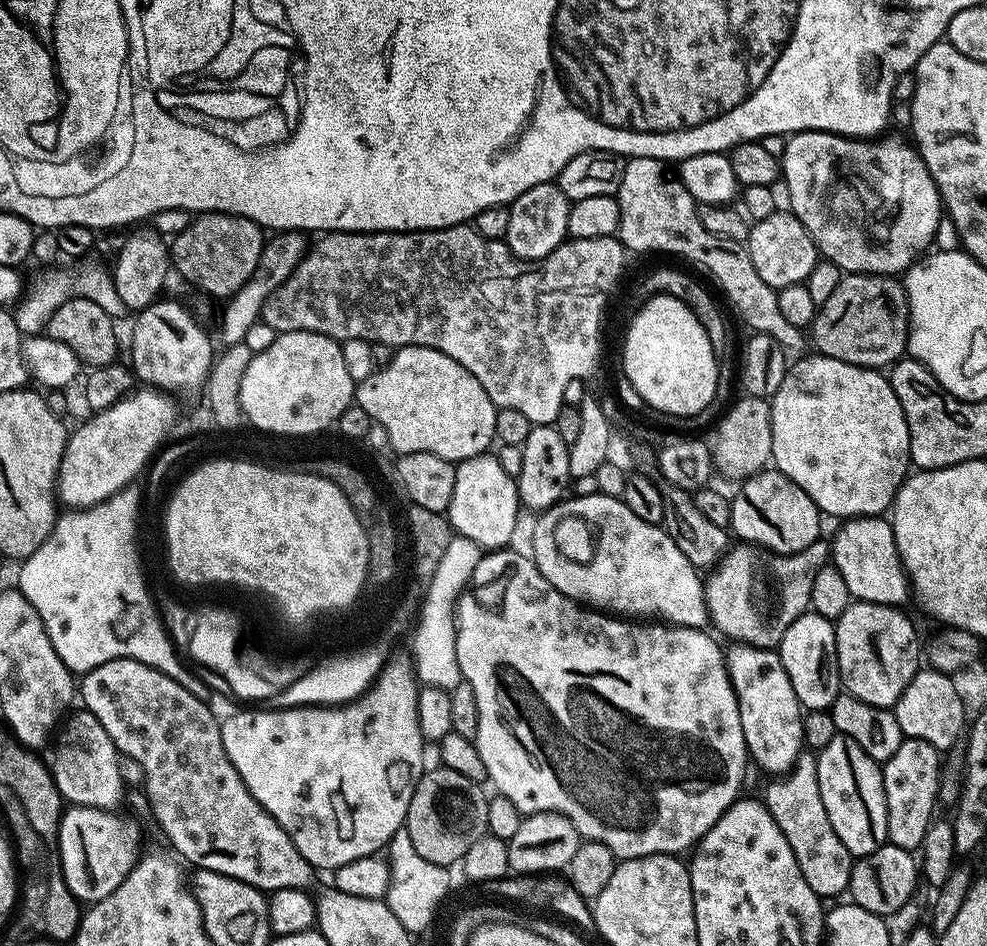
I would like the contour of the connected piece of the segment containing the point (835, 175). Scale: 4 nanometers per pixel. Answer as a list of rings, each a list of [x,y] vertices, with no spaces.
[[[797,132],[785,143],[784,155],[782,157],[782,184],[788,187],[788,200],[790,211],[796,215],[806,226],[810,238],[816,244],[819,255],[823,259],[834,262],[838,267],[848,274],[875,274],[885,278],[891,277],[892,272],[903,273],[916,263],[921,254],[927,253],[933,247],[936,231],[939,230],[942,221],[942,201],[940,192],[936,189],[934,178],[926,166],[926,162],[920,157],[919,151],[911,143],[903,144],[900,140],[892,140],[888,149],[884,149],[876,138],[853,138],[842,136],[834,132]]]

